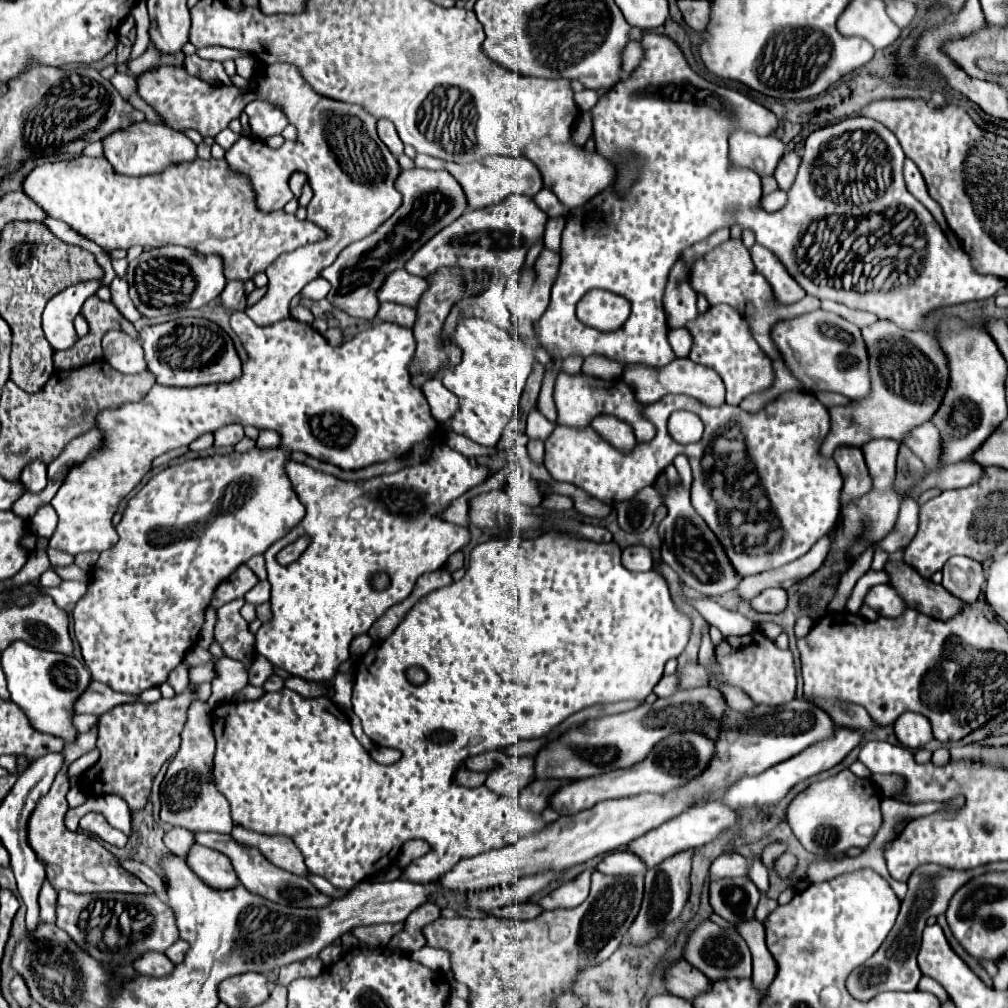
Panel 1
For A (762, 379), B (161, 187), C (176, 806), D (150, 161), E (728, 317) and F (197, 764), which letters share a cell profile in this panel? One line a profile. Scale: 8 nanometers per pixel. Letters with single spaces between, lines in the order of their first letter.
A E
B
C F
D

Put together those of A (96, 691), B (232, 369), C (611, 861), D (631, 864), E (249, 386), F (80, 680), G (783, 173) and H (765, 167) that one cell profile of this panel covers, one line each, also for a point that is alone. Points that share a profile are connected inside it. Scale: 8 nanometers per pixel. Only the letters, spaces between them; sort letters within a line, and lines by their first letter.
A
B
C D
E
F
G
H

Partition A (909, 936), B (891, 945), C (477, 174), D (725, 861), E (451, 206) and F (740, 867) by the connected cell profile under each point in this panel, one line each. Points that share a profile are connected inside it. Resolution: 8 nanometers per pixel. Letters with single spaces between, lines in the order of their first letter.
A B
C
D F
E

